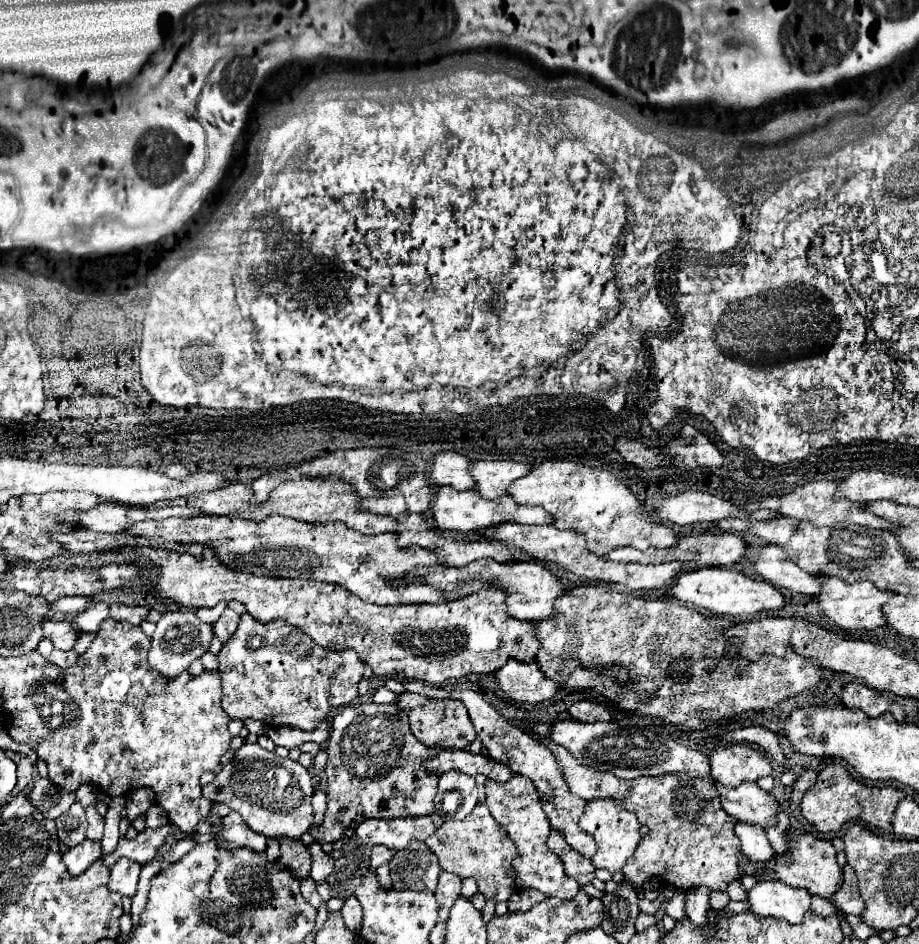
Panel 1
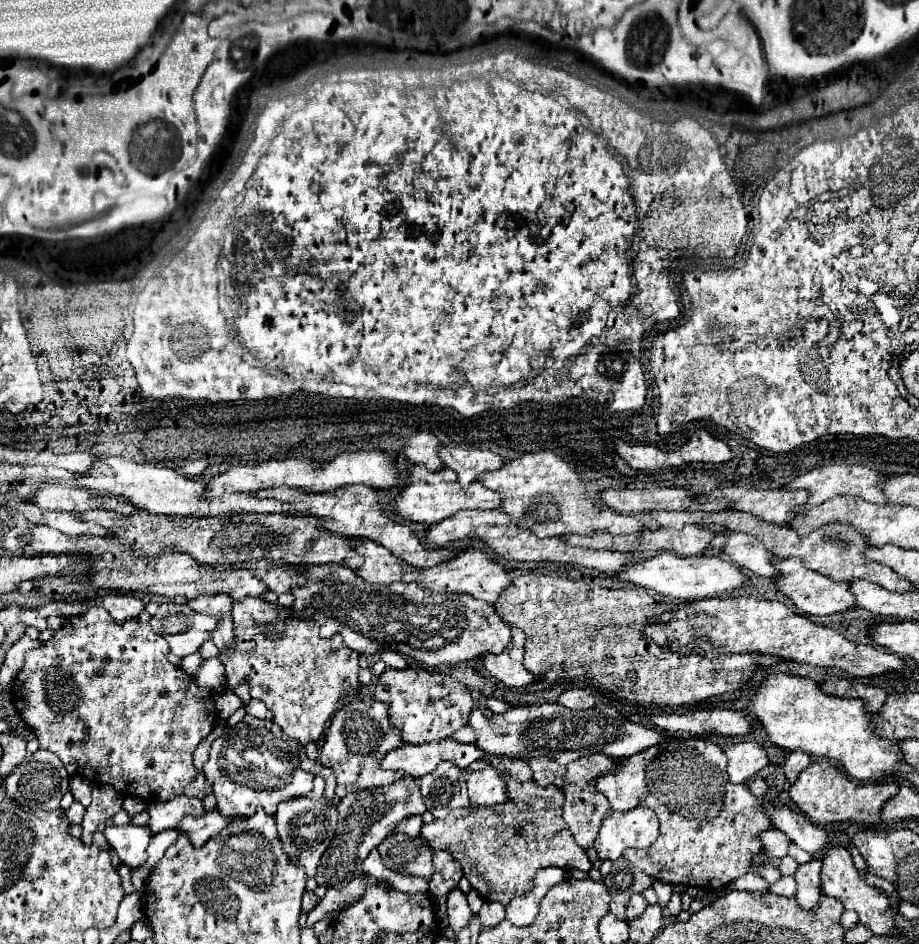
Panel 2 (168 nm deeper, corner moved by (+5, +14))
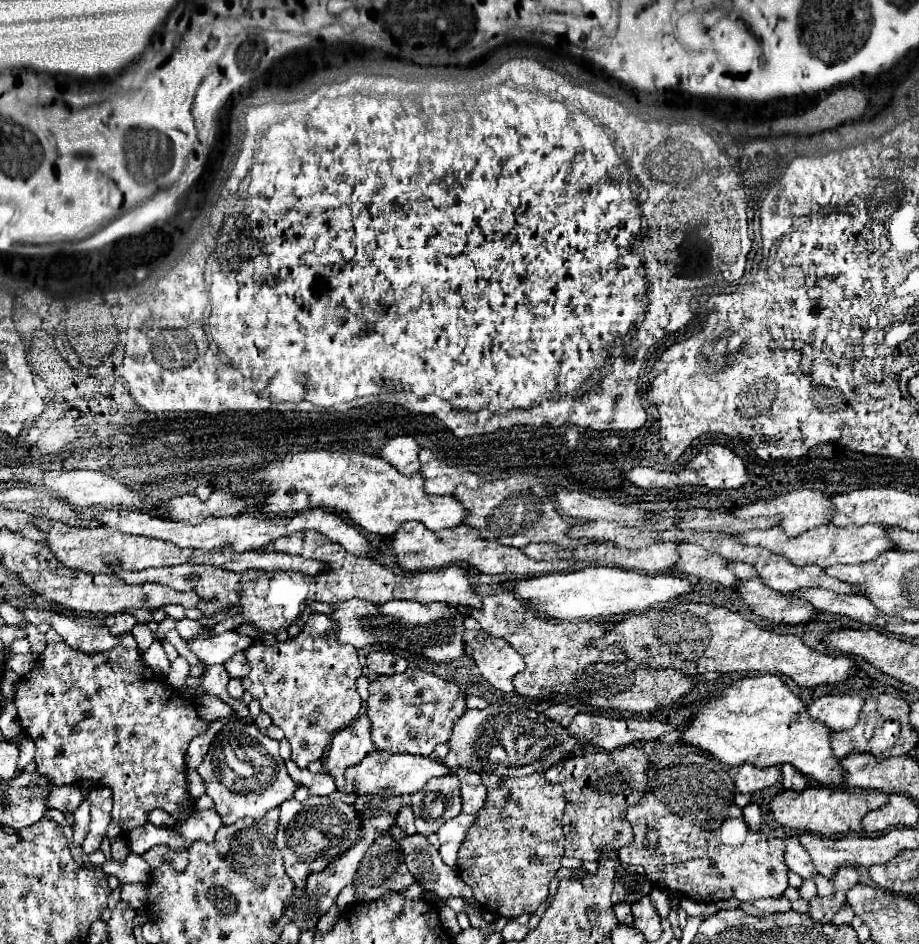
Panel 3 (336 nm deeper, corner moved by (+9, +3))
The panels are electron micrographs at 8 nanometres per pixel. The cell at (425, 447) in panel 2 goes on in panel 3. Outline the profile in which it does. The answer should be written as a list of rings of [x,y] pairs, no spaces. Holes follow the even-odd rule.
[[[392,437],[380,451],[380,457],[396,467],[400,473],[418,473],[420,461],[418,461],[418,449],[420,445],[412,437]]]

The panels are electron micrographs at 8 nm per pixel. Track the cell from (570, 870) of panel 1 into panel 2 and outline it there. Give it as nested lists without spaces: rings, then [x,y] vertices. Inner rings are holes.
[[[508,780],[508,792],[510,792],[510,802],[500,804],[500,806],[480,806],[480,808],[456,808],[452,810],[444,819],[435,819],[430,824],[422,826],[420,836],[434,846],[434,850],[446,850],[450,852],[464,868],[464,876],[468,878],[470,886],[478,890],[478,894],[486,902],[500,902],[508,904],[512,896],[516,894],[526,894],[532,886],[530,880],[534,878],[534,872],[546,866],[558,866],[564,870],[582,870],[590,872],[592,862],[586,854],[584,848],[580,848],[572,832],[568,830],[566,822],[562,820],[562,804],[564,804],[564,794],[556,786],[546,786],[540,788],[536,782],[512,782]]]

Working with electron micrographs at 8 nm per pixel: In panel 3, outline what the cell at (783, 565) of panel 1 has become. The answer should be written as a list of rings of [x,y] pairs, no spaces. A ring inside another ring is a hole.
[[[680,543],[678,555],[678,563],[674,565],[678,573],[694,577],[702,583],[718,583],[722,587],[736,585],[736,575],[728,569],[728,561],[720,555],[692,543]]]

